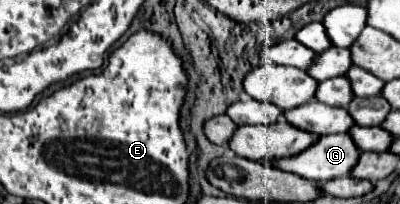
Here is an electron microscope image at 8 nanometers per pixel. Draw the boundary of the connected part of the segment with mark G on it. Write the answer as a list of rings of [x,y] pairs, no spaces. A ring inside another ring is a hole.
[[[342,133],[322,135],[318,143],[310,147],[310,151],[302,151],[290,159],[276,159],[272,163],[284,171],[326,183],[330,179],[350,175],[358,163],[358,157],[360,151],[350,133]]]

